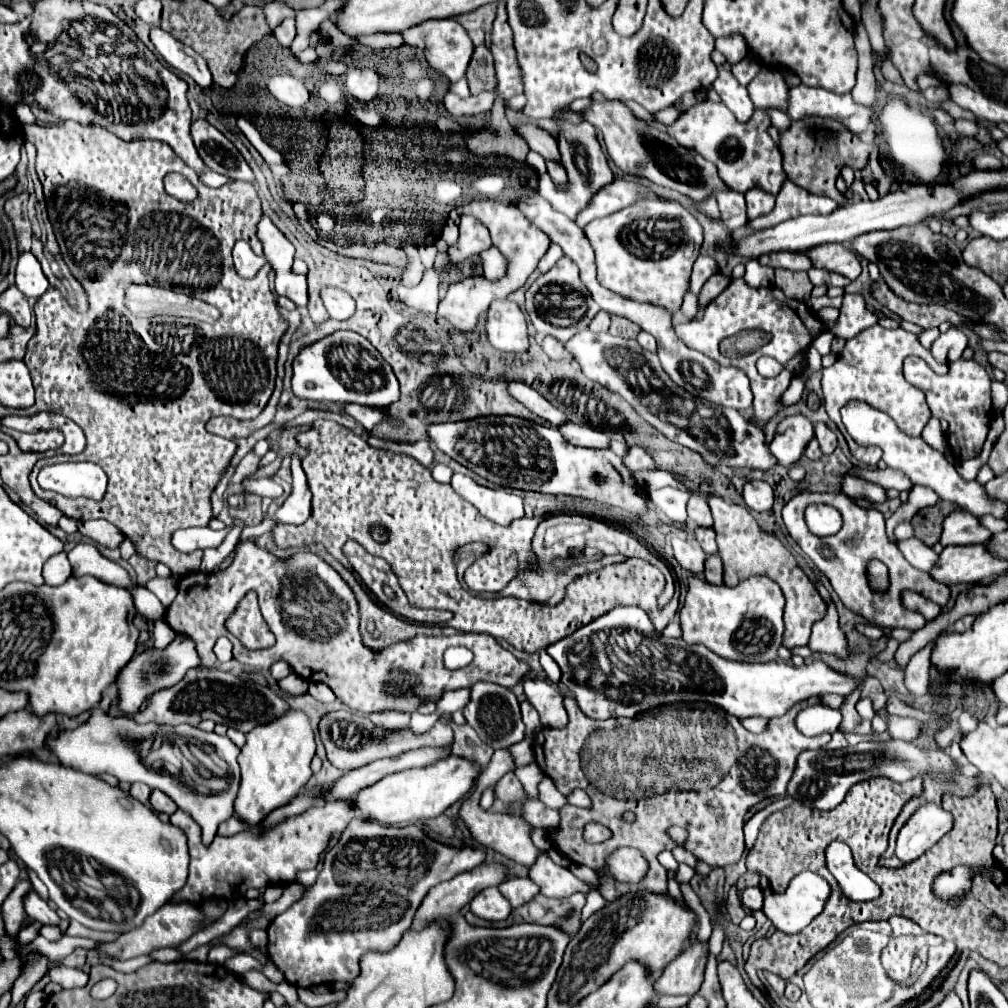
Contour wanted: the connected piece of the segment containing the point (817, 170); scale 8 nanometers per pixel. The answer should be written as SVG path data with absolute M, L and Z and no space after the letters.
M830 118L792 120L790 126L784 132L780 132L778 146L782 152L782 166L786 176L794 184L806 188L808 192L816 192L822 196L836 196L834 182L844 165L854 170L862 170L870 157L878 152L876 144L862 142L858 134L848 132L846 126Z

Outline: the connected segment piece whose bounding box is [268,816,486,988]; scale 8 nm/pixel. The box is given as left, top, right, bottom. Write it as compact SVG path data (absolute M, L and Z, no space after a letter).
M358 816L342 832L336 846L324 854L318 880L304 890L304 896L296 904L272 920L268 928L270 958L296 988L312 988L316 984L334 982L350 984L358 976L358 964L366 952L386 952L398 944L402 932L412 926L414 914L430 888L480 866L484 860L486 852L482 848L452 848L432 840L420 826L386 826Z

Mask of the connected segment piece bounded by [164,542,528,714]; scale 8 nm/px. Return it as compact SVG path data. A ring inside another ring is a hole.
M238 542L234 552L232 564L222 572L192 572L182 576L178 582L178 596L166 610L166 624L176 634L194 640L204 668L216 664L212 652L216 640L230 634L224 628L224 622L230 618L240 598L254 590L258 594L262 616L276 636L276 644L266 650L246 650L234 636L230 636L234 660L238 660L240 666L256 670L268 670L274 662L284 660L298 676L308 682L324 682L338 700L364 714L380 710L414 712L426 700L436 702L446 690L470 688L480 680L512 688L528 672L528 664L520 662L494 638L480 632L414 636L408 642L370 650L364 646L358 630L360 608L352 588L322 556L306 550L280 560L268 550L258 548L254 542ZM182 582L186 584L186 590L182 590ZM448 646L468 646L474 652L474 660L466 668L448 670L442 662L442 654Z

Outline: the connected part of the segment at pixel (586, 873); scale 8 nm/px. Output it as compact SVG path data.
M572 864L570 870L572 870L572 874L574 874L576 878L586 880L588 884L592 884L592 886L596 886L596 888L600 886L600 876L598 876L592 868L586 868L586 866L580 866L580 864Z

